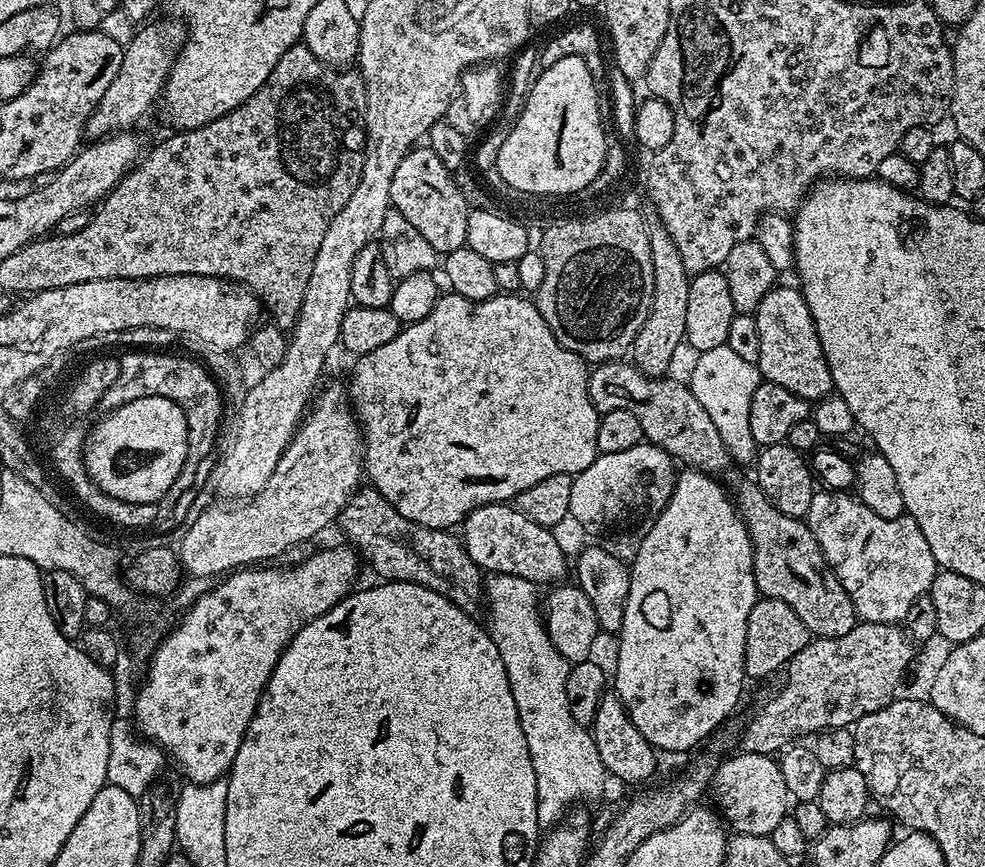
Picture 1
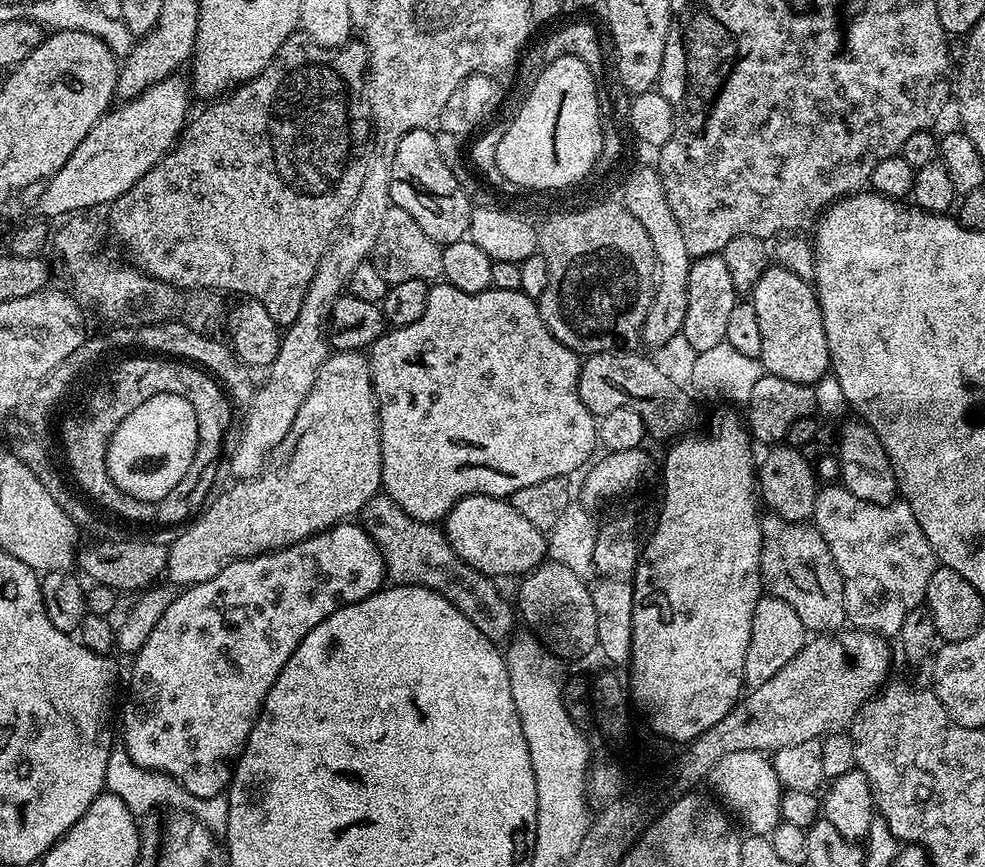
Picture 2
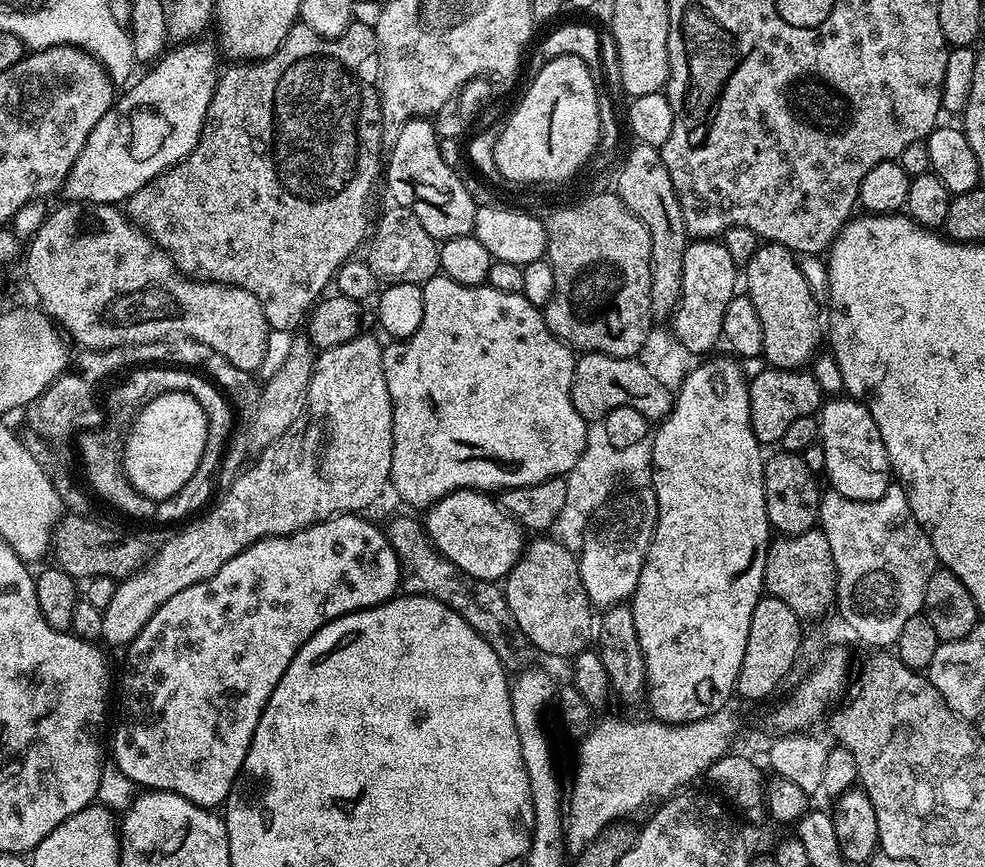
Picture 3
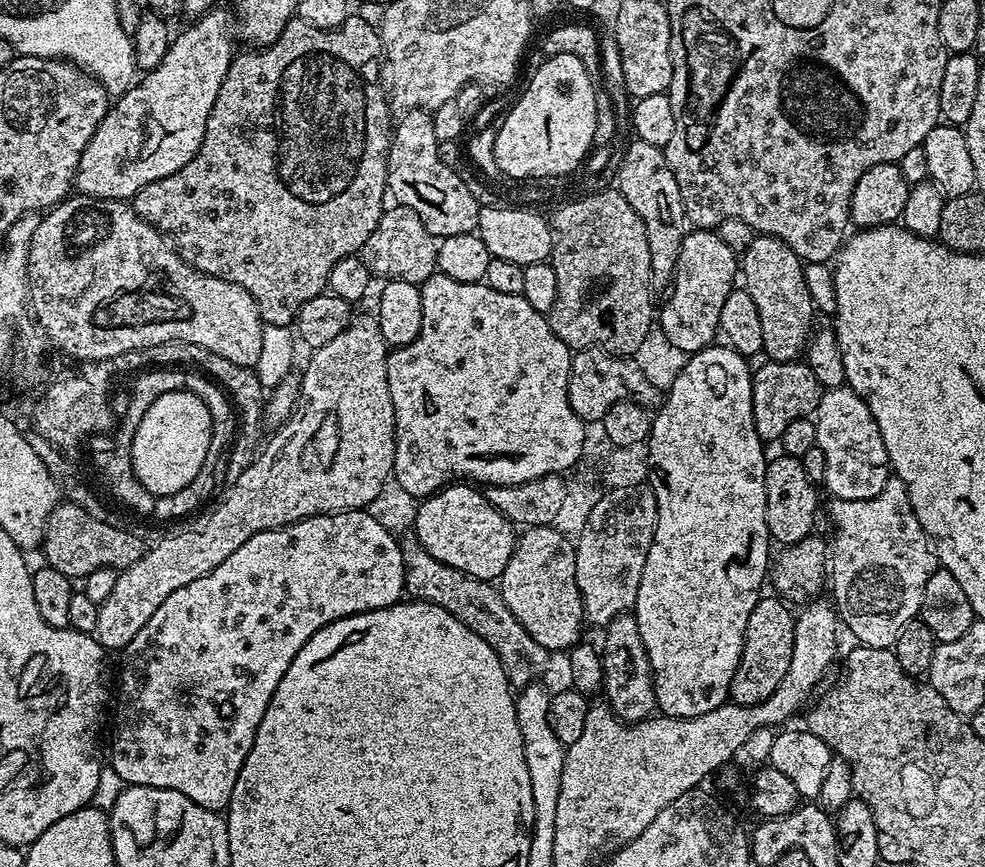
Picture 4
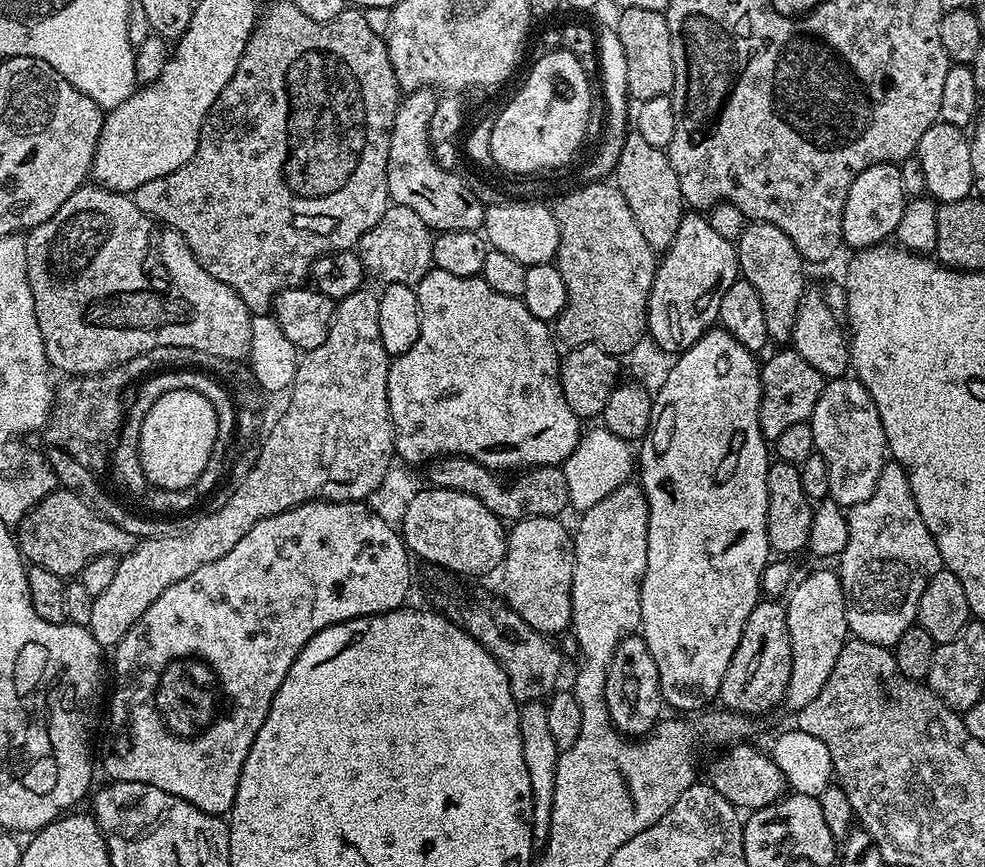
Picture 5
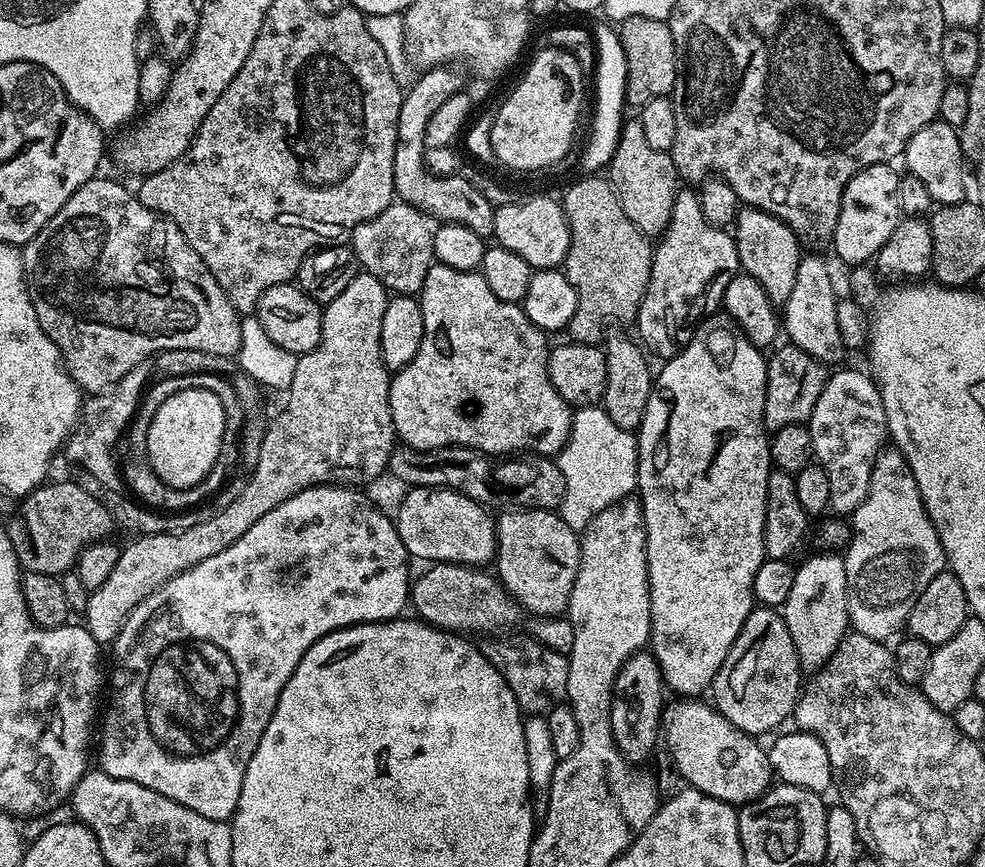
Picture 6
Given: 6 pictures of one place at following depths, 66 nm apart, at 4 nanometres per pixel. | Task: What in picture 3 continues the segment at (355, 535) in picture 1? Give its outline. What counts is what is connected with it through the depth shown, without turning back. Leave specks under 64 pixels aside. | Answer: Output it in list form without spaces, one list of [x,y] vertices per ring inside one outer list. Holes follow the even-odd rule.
[[[396,516],[386,527],[388,541],[392,543],[392,549],[396,552],[396,557],[400,563],[400,578],[402,588],[405,593],[418,596],[433,596],[438,602],[450,606],[486,642],[490,642],[490,650],[498,654],[498,658],[504,663],[505,669],[509,673],[519,674],[529,665],[531,656],[534,656],[534,649],[528,643],[526,634],[514,622],[514,614],[510,614],[510,606],[504,597],[504,589],[499,583],[473,578],[466,574],[450,558],[446,558],[432,544],[432,539],[428,537],[425,525],[420,524],[412,516]]]

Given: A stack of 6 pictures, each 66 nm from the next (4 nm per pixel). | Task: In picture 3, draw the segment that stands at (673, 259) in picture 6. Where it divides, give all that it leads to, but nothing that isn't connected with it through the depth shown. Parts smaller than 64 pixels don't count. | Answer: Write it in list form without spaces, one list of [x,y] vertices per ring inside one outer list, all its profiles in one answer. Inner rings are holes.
[[[700,238],[689,243],[682,258],[680,302],[670,320],[671,331],[675,332],[678,342],[682,342],[688,352],[708,352],[716,343],[721,343],[722,314],[726,314],[726,306],[730,306],[738,292],[736,271],[738,265],[719,239]]]

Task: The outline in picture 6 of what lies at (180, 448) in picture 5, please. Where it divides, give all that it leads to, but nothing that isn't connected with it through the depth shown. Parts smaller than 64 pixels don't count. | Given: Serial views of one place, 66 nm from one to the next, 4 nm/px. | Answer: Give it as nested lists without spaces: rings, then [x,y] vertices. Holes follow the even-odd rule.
[[[182,389],[159,406],[150,422],[148,437],[145,442],[146,463],[155,475],[166,484],[176,488],[192,488],[202,478],[210,474],[215,465],[222,438],[226,430],[226,416],[222,410],[222,402],[218,402],[218,394],[210,394],[210,390]]]

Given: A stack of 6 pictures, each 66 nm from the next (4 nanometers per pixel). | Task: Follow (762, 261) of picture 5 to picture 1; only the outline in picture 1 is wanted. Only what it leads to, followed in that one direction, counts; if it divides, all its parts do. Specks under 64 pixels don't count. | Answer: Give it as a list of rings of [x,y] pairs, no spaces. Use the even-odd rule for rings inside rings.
[[[799,287],[770,289],[754,313],[758,322],[758,334],[762,334],[758,362],[761,377],[769,384],[783,386],[790,394],[809,402],[819,402],[833,395],[832,375],[822,350],[822,342],[806,306],[806,298]]]

